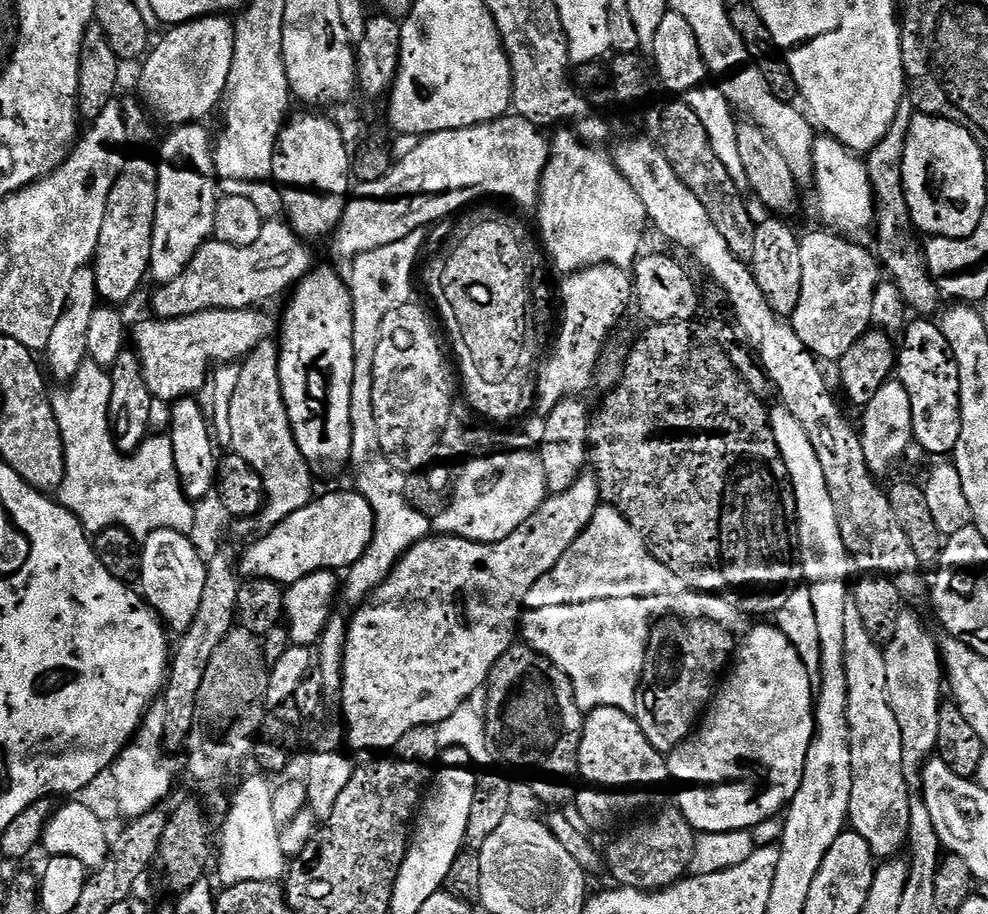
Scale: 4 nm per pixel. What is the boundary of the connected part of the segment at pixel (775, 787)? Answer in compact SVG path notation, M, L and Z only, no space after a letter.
M775 623L757 624L760 625L750 629L741 644L739 641L738 651L710 705L710 715L667 757L669 777L680 784L688 784L688 788L680 792L678 807L697 833L754 829L791 802L802 782L806 754L816 733L814 676Z

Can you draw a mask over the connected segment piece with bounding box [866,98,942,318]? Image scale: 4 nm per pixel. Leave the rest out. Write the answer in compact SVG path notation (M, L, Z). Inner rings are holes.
M903 99L885 137L866 153L866 163L872 195L876 198L874 233L876 232L876 240L880 243L879 263L886 269L887 275L888 272L892 275L889 276L891 283L896 284L898 290L902 290L902 298L909 309L921 317L928 318L933 315L932 311L935 313L941 307L942 293L932 279L925 257L921 255L921 245L919 243L916 245L900 229L900 224L906 224L906 226L912 224L912 215L908 212L908 203L904 197L904 159L906 158L906 138L913 115L911 100Z

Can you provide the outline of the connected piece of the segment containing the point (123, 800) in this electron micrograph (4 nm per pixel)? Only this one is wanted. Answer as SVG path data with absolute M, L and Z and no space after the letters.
M149 709L131 743L120 752L111 767L117 781L119 810L125 819L133 820L155 810L174 788L172 770L164 762L163 736L164 714L159 709Z

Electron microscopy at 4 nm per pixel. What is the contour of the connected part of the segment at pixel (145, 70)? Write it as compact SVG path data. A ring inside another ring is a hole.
M217 14L215 16L204 16L200 20L191 20L185 24L177 24L169 27L168 32L160 41L151 45L150 51L143 57L140 68L140 93L138 93L139 99L142 101L145 109L149 113L161 116L162 119L168 123L168 126L179 126L181 124L194 124L197 122L207 121L207 116L215 110L216 107L221 107L222 101L225 99L226 93L229 91L230 85L228 79L230 78L230 70L232 69L232 63L234 62L234 42L236 41L236 25L227 15Z

